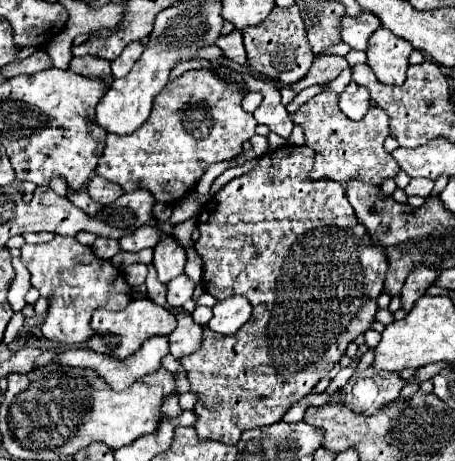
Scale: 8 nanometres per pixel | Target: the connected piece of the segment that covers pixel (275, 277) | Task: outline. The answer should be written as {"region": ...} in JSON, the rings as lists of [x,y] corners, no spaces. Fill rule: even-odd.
{"region":[[[283,145],[283,147],[275,149],[275,151],[271,151],[271,155],[265,153],[259,159],[259,163],[257,163],[257,167],[253,171],[231,179],[213,197],[213,203],[205,205],[199,211],[197,227],[199,227],[201,237],[195,241],[195,251],[203,259],[203,285],[205,285],[205,291],[218,300],[241,295],[247,297],[251,301],[251,307],[253,307],[251,319],[237,333],[221,337],[221,335],[205,329],[203,339],[201,339],[201,347],[195,353],[179,359],[179,363],[187,371],[187,379],[191,383],[191,393],[197,395],[197,403],[195,403],[193,411],[197,415],[195,431],[197,431],[197,437],[201,437],[201,441],[209,439],[209,441],[221,441],[221,443],[227,443],[227,445],[237,445],[243,431],[255,429],[255,427],[267,427],[267,425],[273,425],[273,423],[281,421],[285,411],[293,403],[297,403],[299,399],[309,395],[311,389],[339,363],[339,359],[345,355],[347,345],[351,341],[355,341],[359,335],[363,335],[365,331],[369,331],[371,325],[375,323],[375,313],[379,309],[377,307],[377,297],[383,291],[385,271],[389,267],[387,257],[381,251],[381,247],[377,245],[377,241],[357,221],[357,217],[355,217],[355,213],[353,213],[353,209],[351,209],[349,201],[347,201],[345,187],[337,185],[337,181],[309,181],[309,169],[311,167],[313,167],[313,153],[311,153],[311,149],[307,145],[303,145],[303,147]]]}

